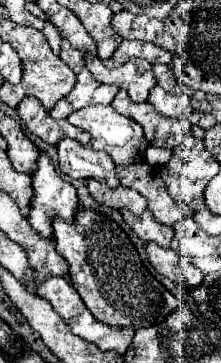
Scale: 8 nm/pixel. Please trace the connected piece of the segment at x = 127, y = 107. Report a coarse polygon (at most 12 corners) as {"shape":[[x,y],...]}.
{"shape":[[120,90],[110,106],[144,128],[156,148],[174,150],[188,120],[160,116],[148,102]]}

